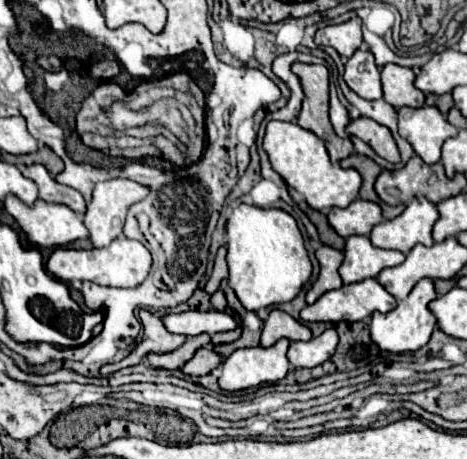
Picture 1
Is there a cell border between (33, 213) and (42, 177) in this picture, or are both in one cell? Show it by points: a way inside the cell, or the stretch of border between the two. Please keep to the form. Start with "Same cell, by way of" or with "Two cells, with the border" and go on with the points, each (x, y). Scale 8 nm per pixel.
Two cells, with the border (39, 197), (46, 202), (65, 204), (68, 208), (82, 216)

